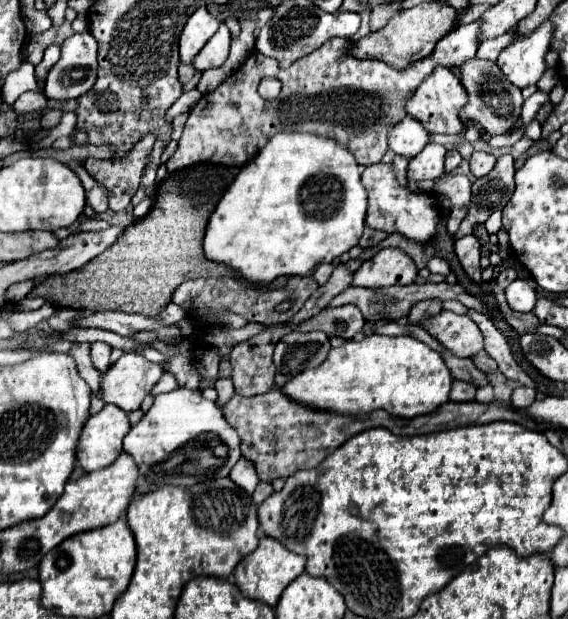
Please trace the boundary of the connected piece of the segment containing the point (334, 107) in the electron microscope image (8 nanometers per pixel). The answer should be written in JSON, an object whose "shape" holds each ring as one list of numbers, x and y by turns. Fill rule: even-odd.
{"shape":[[479,21,459,25,435,45,431,55,399,71,383,61,355,59,349,53,349,39,329,39,329,43,287,69,281,69,275,59,255,51,229,79,225,79,215,91,205,93,191,109,179,147,167,161,167,171,177,171,201,161,243,167,261,151,273,133,281,131,325,135,349,149,359,165,381,163,389,149,387,135,391,127,407,115,405,101,415,95,417,87,433,73,435,67,453,69,473,59,479,45,477,35],[269,75,283,83,279,97,271,101,257,93,259,81]]}

